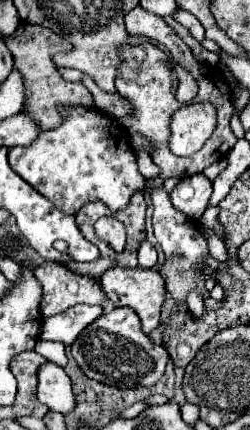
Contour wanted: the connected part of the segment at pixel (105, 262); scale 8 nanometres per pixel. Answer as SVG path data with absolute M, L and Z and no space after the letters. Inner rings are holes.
M96 259L92 263L76 263L76 261L64 261L62 263L64 267L72 269L74 273L80 273L80 275L88 275L88 277L94 277L98 279L108 267L114 267L114 261L112 259Z

